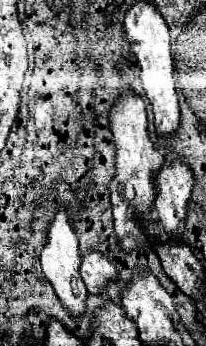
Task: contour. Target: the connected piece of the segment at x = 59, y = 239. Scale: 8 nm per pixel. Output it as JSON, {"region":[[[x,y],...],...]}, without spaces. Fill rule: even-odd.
{"region":[[[60,205],[54,219],[50,221],[48,227],[48,235],[46,235],[46,245],[40,253],[40,263],[42,263],[42,271],[46,275],[46,279],[52,283],[56,295],[62,299],[62,303],[66,305],[66,309],[72,311],[72,315],[80,315],[84,313],[84,301],[86,301],[86,287],[84,281],[78,273],[78,257],[80,257],[80,247],[78,247],[78,237],[70,225],[68,219],[68,207]]]}

